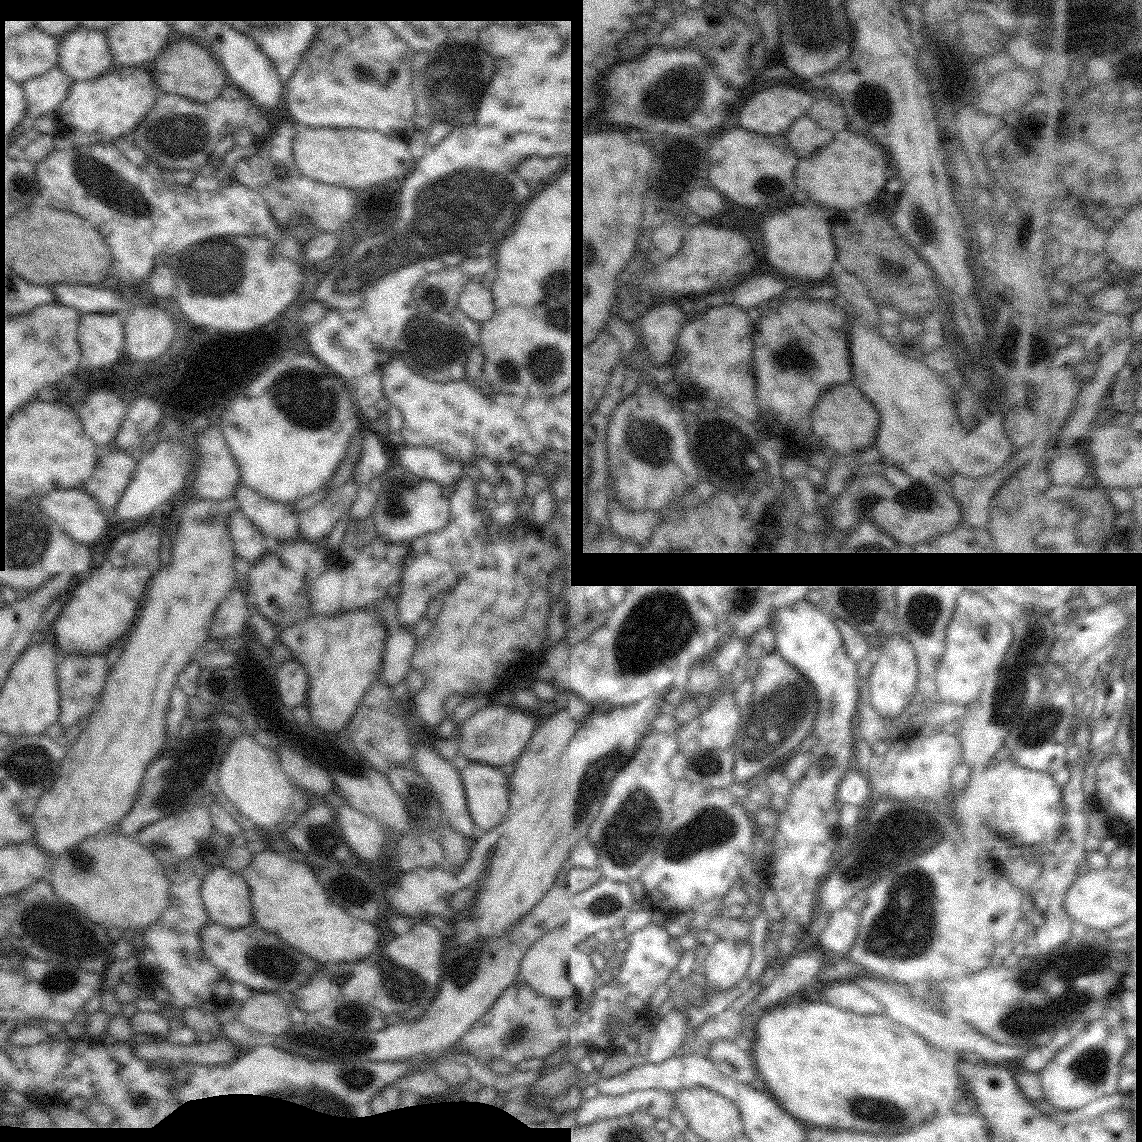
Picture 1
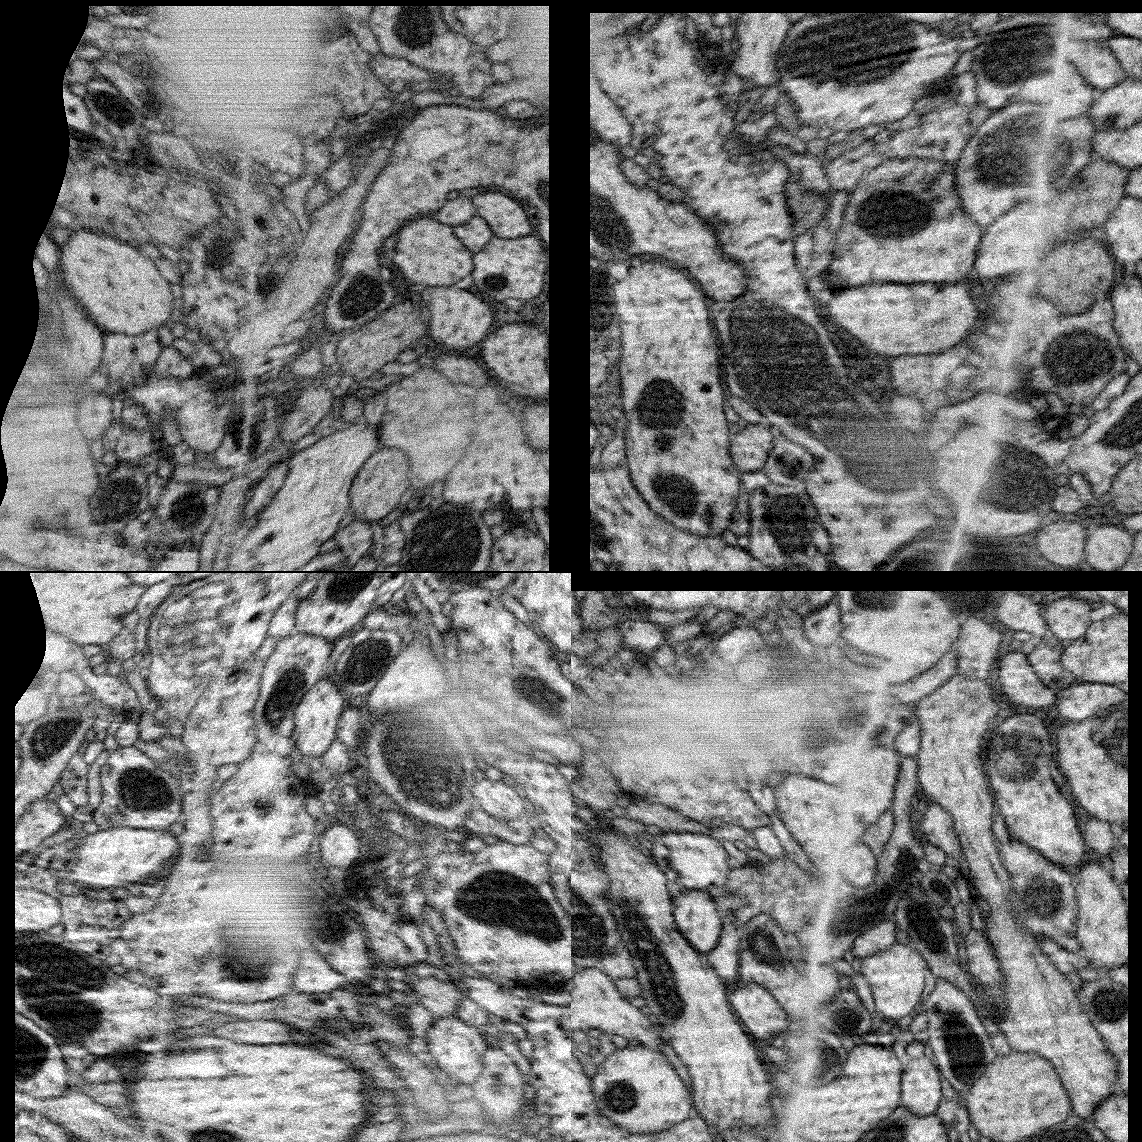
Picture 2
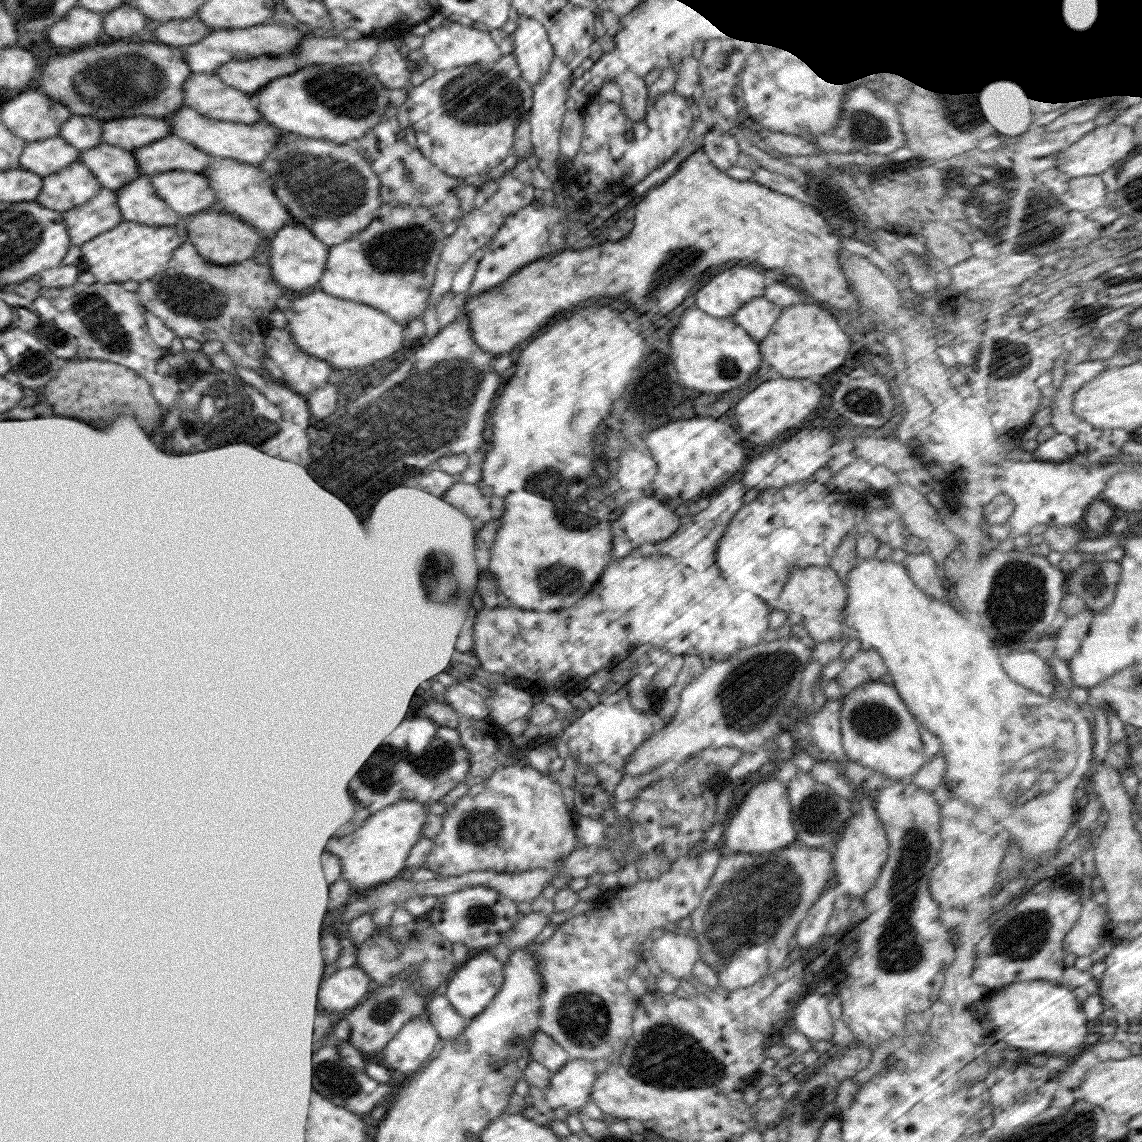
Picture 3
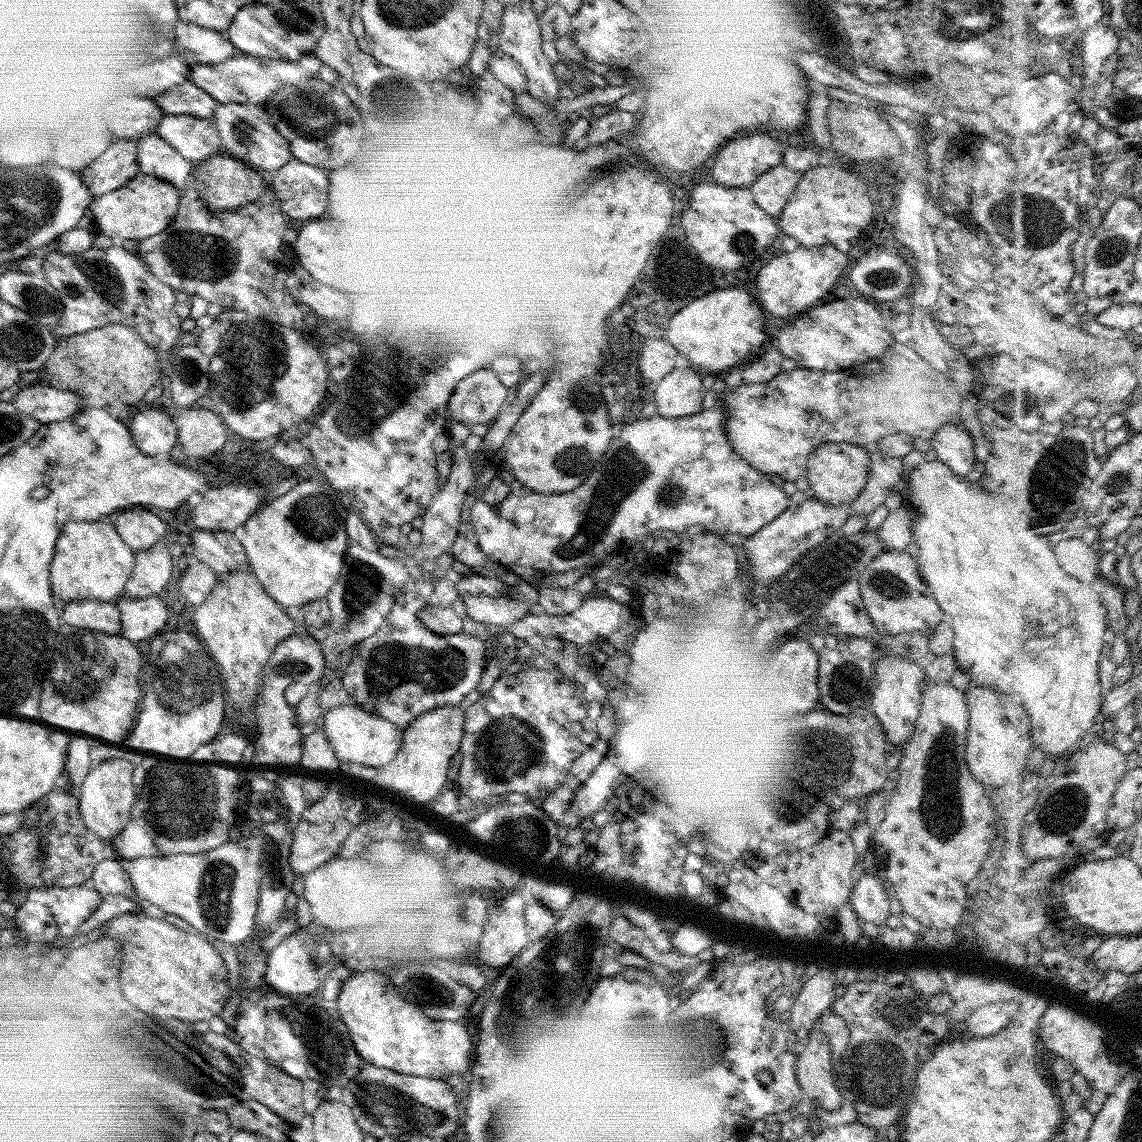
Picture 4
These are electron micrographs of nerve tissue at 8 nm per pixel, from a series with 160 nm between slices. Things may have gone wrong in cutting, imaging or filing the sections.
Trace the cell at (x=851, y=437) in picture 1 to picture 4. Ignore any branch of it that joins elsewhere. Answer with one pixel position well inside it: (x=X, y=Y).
(x=838, y=472)

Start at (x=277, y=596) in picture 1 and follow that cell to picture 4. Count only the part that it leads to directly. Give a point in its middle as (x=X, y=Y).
(x=357, y=736)

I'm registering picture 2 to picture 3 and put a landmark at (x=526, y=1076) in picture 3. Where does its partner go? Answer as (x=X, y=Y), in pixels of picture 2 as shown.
(x=643, y=997)

